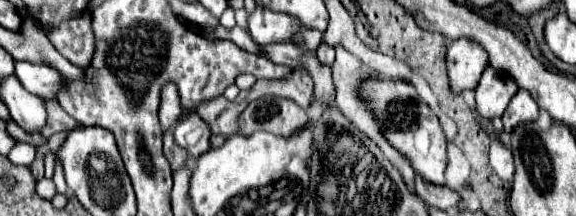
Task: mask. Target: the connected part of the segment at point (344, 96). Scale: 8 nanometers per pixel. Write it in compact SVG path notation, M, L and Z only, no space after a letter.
M336 45L336 59L334 59L334 63L332 63L332 77L334 77L334 85L336 85L336 105L338 105L340 113L342 113L346 119L350 119L364 135L368 135L368 137L380 147L380 151L386 155L386 159L402 173L402 179L404 179L406 187L408 187L410 191L414 191L414 171L412 171L412 163L410 163L396 147L392 147L392 145L388 143L388 139L386 139L386 137L382 135L382 131L380 131L380 125L378 125L376 115L374 115L372 111L368 111L368 103L364 103L364 99L360 99L360 97L362 97L360 91L362 91L364 81L368 81L368 79L372 79L372 77L378 77L378 73L376 73L374 69L366 67L356 55L352 55L350 51L346 51L342 45Z

